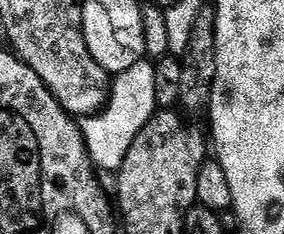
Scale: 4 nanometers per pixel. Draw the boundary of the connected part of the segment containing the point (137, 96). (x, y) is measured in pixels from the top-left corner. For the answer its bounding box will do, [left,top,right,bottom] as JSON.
[79,59,158,171]

